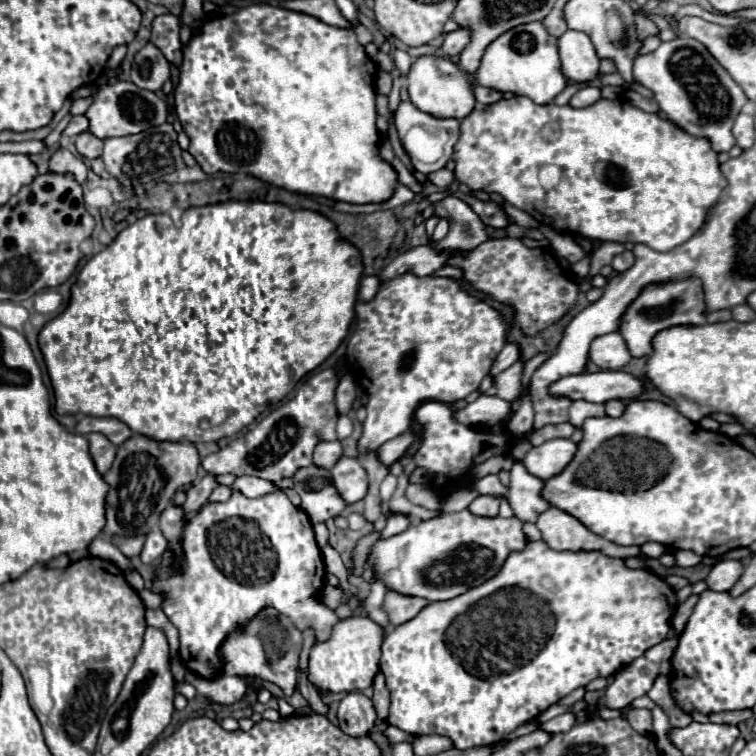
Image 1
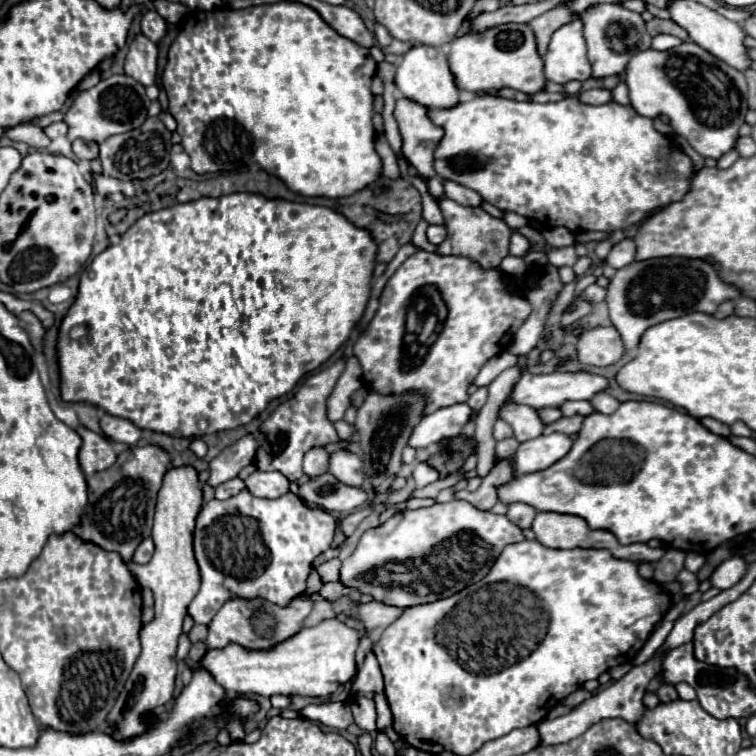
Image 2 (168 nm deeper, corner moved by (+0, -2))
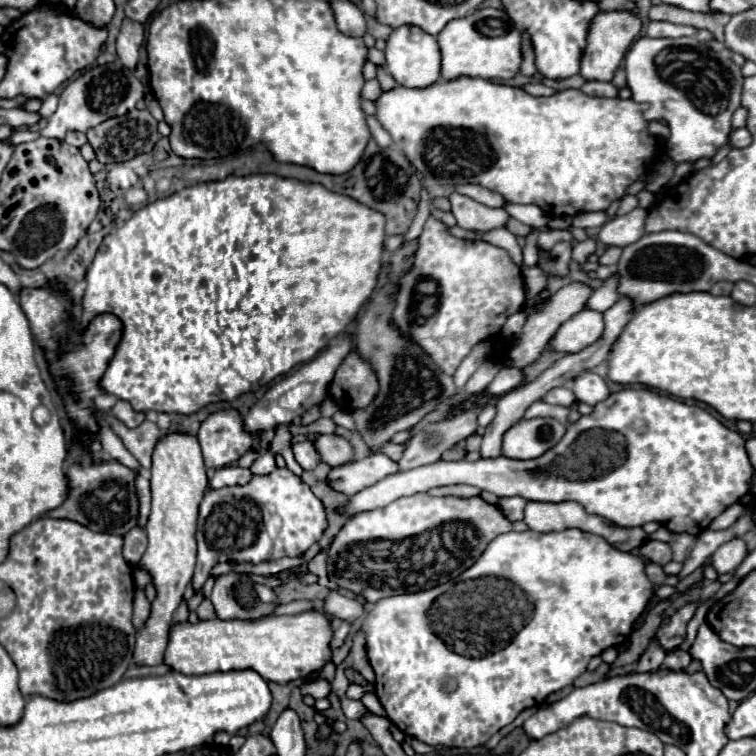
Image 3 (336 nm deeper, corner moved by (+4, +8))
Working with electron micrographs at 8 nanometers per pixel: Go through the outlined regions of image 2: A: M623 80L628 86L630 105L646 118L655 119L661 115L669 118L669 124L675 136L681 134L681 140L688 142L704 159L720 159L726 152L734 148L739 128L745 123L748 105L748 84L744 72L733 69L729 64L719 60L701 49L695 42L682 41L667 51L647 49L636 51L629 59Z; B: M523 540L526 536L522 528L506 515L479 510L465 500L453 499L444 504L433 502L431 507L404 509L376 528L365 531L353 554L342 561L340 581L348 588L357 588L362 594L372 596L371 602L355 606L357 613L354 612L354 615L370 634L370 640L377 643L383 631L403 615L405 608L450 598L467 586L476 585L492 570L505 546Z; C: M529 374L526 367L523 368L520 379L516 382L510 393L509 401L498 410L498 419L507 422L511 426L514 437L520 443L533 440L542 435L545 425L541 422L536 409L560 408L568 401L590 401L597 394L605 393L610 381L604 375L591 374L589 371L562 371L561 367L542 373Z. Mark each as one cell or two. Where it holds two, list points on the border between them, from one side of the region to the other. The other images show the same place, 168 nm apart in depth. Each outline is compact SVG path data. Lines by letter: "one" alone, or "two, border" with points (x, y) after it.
A: one
B: two, border (373, 599), (390, 605), (397, 605), (403, 609)
C: two, border (509, 401), (530, 405), (535, 409)

